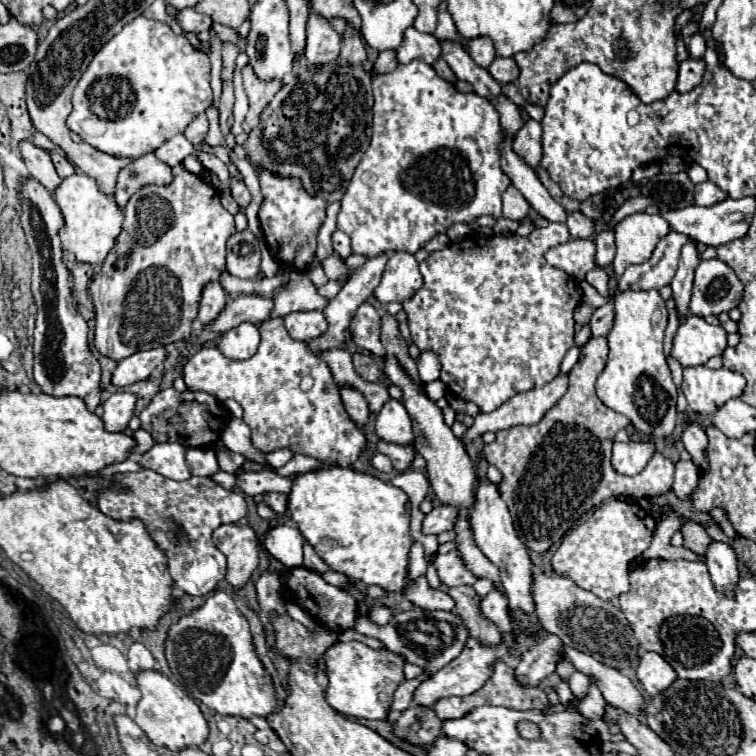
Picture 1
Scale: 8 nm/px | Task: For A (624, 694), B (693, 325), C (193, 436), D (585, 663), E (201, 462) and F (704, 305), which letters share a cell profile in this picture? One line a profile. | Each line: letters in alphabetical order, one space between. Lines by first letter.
A D
B
C
E
F

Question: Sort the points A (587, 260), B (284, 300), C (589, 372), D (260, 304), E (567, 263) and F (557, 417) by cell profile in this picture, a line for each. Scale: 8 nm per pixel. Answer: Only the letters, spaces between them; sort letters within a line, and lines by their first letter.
A E
B
C F
D

